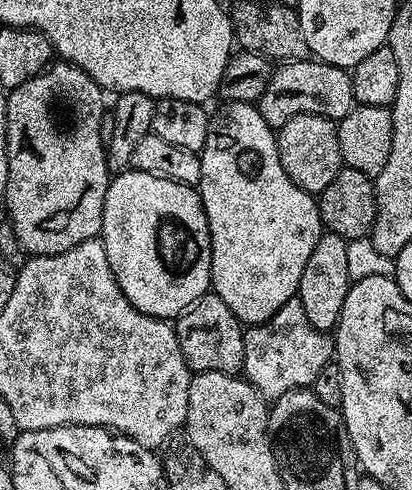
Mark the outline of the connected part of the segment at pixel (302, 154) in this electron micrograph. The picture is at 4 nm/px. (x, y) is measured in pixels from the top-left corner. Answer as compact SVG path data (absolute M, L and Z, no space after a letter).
M317 113L295 115L295 119L287 119L276 130L279 163L283 163L283 171L287 171L290 179L303 191L319 195L339 175L343 167L339 151L339 135L337 126L328 117L320 117Z

